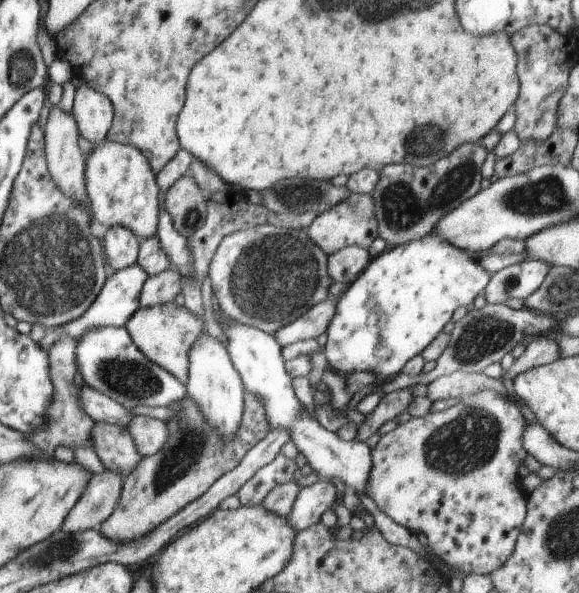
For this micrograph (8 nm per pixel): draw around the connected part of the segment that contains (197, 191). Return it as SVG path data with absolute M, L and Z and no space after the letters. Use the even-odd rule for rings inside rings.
M191 173L183 176L166 193L164 208L171 214L175 229L188 238L205 225L207 220L205 192Z

